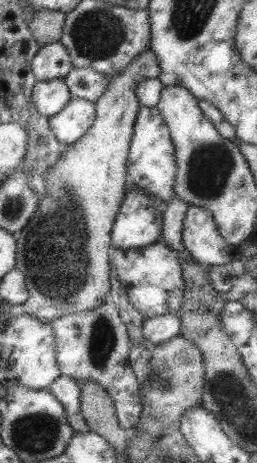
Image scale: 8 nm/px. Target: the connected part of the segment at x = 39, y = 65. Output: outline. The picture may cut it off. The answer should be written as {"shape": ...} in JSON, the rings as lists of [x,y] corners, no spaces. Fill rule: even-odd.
{"shape":[[[60,41],[41,46],[32,61],[36,81],[64,78],[73,69],[70,53]]]}

